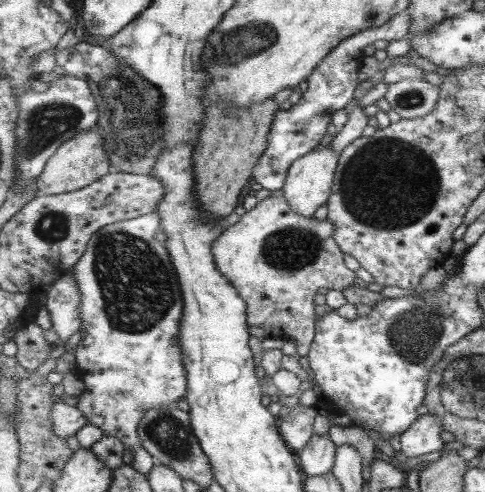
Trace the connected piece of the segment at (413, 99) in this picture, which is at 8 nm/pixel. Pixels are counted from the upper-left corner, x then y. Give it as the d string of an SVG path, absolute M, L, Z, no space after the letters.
M408 78L389 86L384 97L401 118L424 118L436 110L441 86L424 79Z

